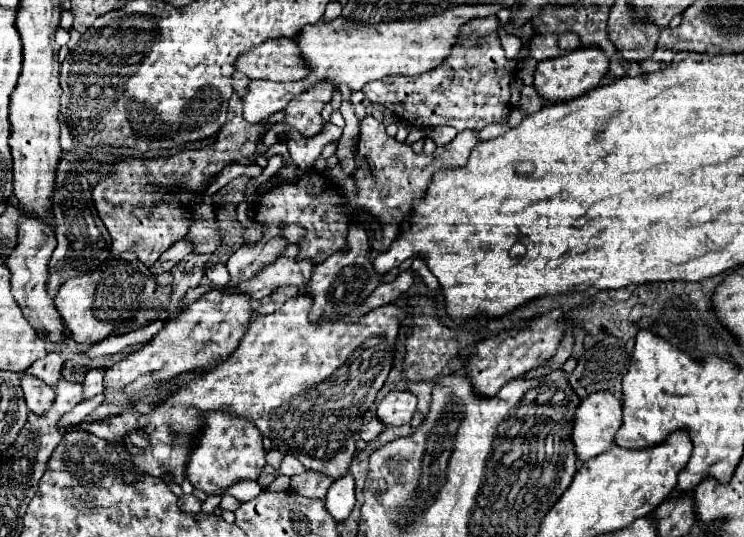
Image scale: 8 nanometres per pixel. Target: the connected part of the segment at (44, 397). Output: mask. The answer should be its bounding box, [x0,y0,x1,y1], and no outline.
[20,372,56,414]

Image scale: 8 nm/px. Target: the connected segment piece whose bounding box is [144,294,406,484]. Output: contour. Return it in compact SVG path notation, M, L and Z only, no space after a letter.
M296 294L274 314L252 318L244 340L240 340L236 352L232 352L224 362L218 362L206 372L184 372L174 378L176 390L170 392L162 404L158 402L148 414L148 420L144 420L144 424L152 424L152 428L168 428L168 432L172 432L172 456L168 456L164 472L170 472L174 482L182 484L184 480L182 476L190 446L200 430L200 418L196 414L218 408L250 418L258 430L272 440L274 448L282 454L296 456L310 470L332 476L334 480L348 472L350 460L356 452L356 432L362 428L362 416L376 400L378 390L384 386L384 380L392 370L400 320L406 318L406 312L396 304L386 304L368 312L358 322L350 322L346 318L336 322L310 322L310 308L312 296Z

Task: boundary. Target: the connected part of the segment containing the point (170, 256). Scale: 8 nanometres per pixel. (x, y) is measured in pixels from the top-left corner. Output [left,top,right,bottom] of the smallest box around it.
[152,238,194,274]

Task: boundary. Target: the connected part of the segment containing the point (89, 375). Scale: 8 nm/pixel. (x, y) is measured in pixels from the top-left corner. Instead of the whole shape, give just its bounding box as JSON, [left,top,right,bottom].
[84,368,104,400]

